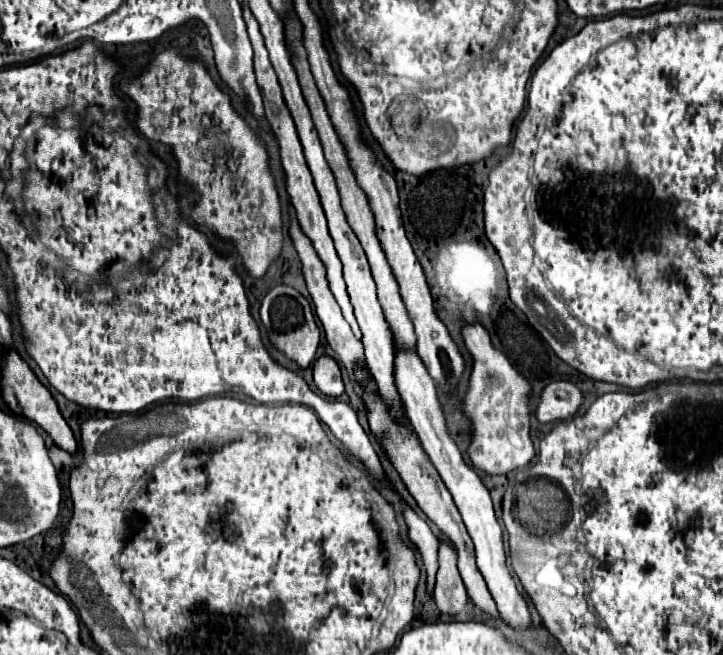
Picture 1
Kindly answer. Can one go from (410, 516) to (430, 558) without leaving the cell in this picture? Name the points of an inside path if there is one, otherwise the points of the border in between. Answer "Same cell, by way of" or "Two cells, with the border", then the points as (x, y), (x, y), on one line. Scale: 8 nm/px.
Same cell, by way of (425, 537)

